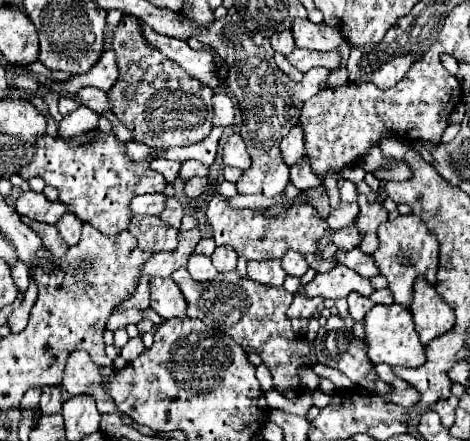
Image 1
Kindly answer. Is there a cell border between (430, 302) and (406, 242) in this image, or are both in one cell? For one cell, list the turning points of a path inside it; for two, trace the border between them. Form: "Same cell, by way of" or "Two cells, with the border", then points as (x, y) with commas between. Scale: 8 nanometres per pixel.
Two cells, with the border (410, 309), (411, 302), (413, 301), (414, 283), (415, 280), (418, 279), (418, 277), (424, 276), (424, 279), (427, 280), (429, 284), (435, 285)

